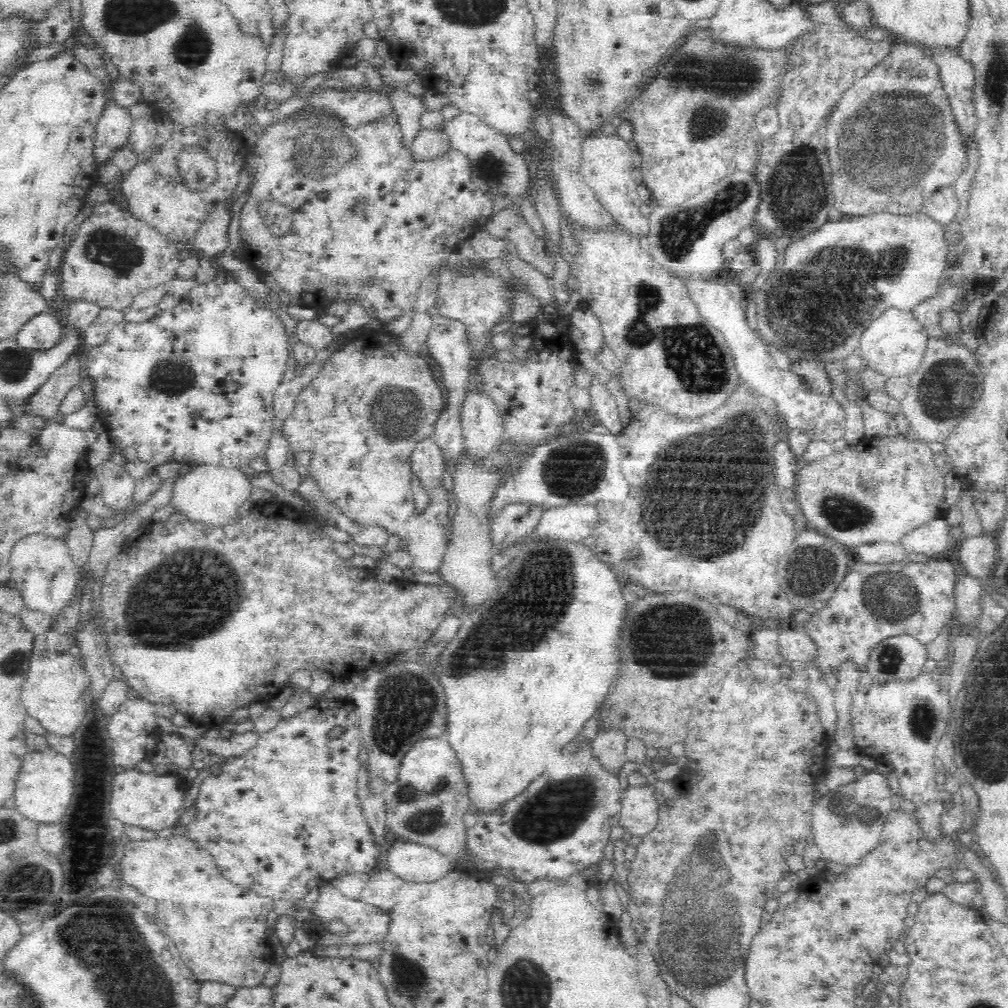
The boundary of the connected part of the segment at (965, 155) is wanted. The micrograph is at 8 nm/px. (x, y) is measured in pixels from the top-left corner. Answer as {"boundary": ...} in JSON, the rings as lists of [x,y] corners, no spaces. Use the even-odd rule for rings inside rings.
{"boundary":[[[898,45],[898,50],[885,57],[879,65],[873,66],[865,73],[860,80],[856,80],[856,84],[852,84],[852,88],[848,88],[848,92],[840,95],[840,100],[832,109],[832,114],[828,116],[828,160],[830,160],[830,168],[832,168],[831,191],[833,192],[833,212],[835,217],[842,216],[864,216],[870,213],[887,212],[904,214],[904,212],[916,212],[916,208],[920,208],[920,204],[924,204],[928,200],[930,193],[937,193],[942,188],[952,188],[957,190],[958,194],[962,194],[962,202],[966,202],[966,184],[969,184],[969,176],[973,161],[972,152],[961,144],[960,126],[956,124],[956,116],[952,116],[952,108],[948,108],[948,92],[944,90],[941,84],[938,68],[934,65],[932,59],[925,57],[918,49],[909,48],[907,46]]]}

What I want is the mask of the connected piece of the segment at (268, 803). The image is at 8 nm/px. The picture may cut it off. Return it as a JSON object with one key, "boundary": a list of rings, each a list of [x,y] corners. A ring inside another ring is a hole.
{"boundary":[[[325,700],[290,718],[280,718],[275,727],[261,730],[257,737],[256,746],[253,746],[244,755],[224,760],[219,774],[203,772],[201,779],[196,784],[198,787],[196,811],[191,818],[187,818],[182,823],[180,831],[195,840],[200,847],[207,848],[220,872],[224,873],[228,880],[240,884],[242,887],[248,886],[248,888],[260,892],[262,896],[272,898],[272,902],[290,902],[291,905],[294,905],[310,898],[314,890],[330,882],[336,876],[356,872],[373,874],[382,864],[383,848],[378,845],[378,841],[371,832],[362,808],[360,808],[358,796],[356,796],[358,790],[356,772],[358,772],[358,756],[360,756],[358,754],[358,748],[360,748],[358,738],[360,736],[358,736],[358,722],[355,719],[355,714],[348,714],[350,710],[354,712],[352,705],[347,700]]]}

